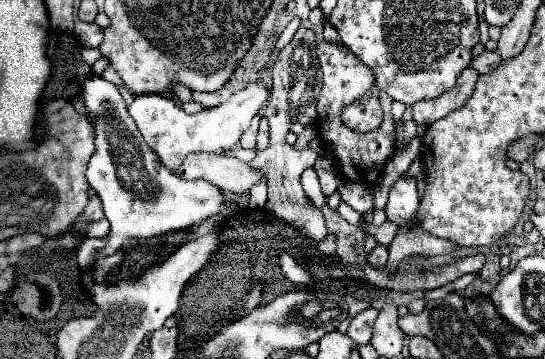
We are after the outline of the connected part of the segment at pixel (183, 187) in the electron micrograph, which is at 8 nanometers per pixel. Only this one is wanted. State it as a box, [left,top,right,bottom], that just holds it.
[77,75,243,267]

